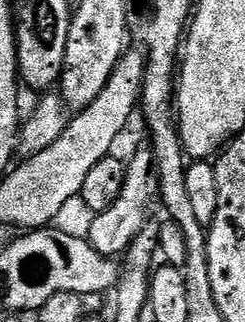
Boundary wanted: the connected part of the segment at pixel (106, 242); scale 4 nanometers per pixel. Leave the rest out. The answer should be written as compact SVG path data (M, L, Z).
M150 149L138 151L126 163L124 189L120 189L120 197L116 205L97 212L90 223L88 238L96 253L118 257L132 245L136 236L148 225L146 219L150 215L150 206L156 203L158 193L158 169L154 166L154 152Z

